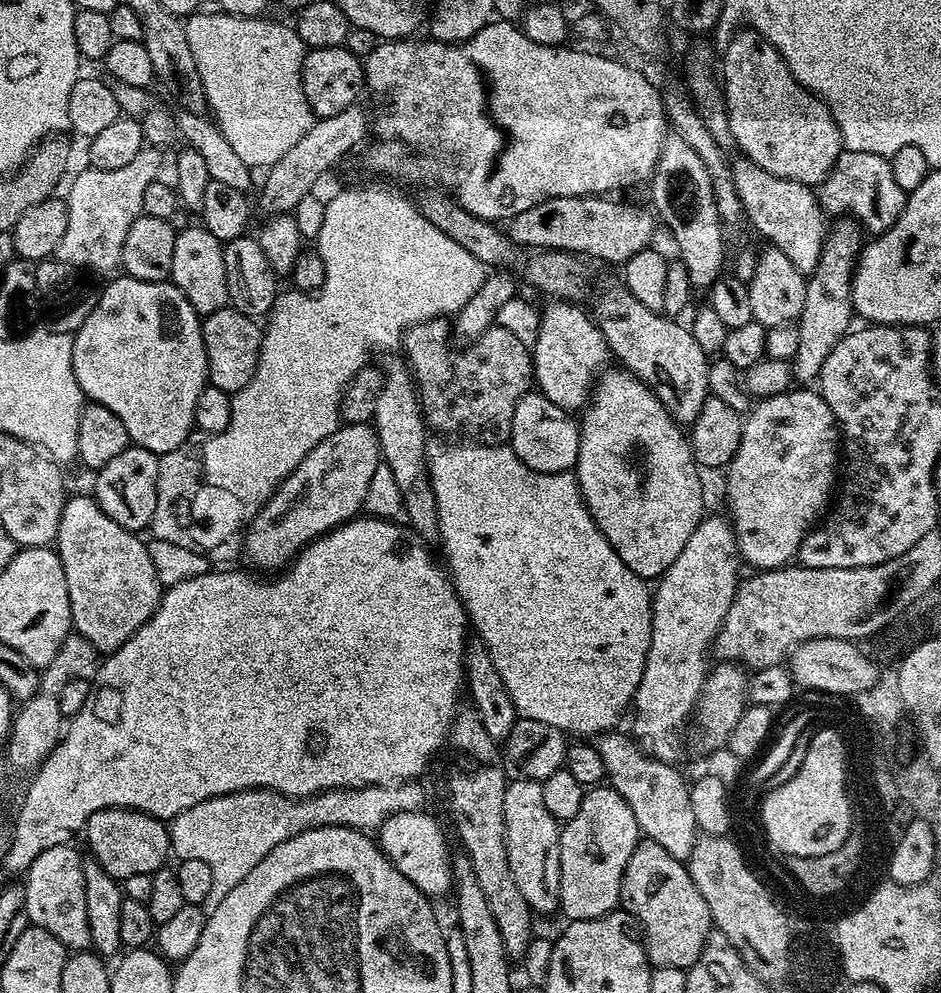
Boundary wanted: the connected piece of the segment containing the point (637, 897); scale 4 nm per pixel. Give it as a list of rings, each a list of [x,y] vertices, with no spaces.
[[[647,838],[641,839],[630,862],[626,862],[626,874],[622,878],[619,907],[629,912],[640,925],[648,954],[648,963],[658,968],[674,966],[687,970],[694,962],[698,962],[698,954],[702,954],[706,946],[706,938],[714,930],[712,915],[706,906],[706,898],[698,894],[698,886],[694,886],[685,861],[676,860],[670,854],[666,854],[662,846],[658,846]]]

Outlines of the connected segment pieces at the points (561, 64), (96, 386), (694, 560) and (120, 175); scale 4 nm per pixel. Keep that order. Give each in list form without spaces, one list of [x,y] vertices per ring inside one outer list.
[[[493,19],[480,32],[461,43],[441,43],[433,38],[405,38],[391,42],[377,43],[370,55],[363,57],[364,83],[367,91],[372,91],[380,99],[380,109],[374,112],[374,132],[381,141],[408,145],[417,153],[433,152],[436,164],[446,169],[446,178],[450,182],[450,195],[470,214],[480,220],[507,222],[513,216],[538,206],[550,198],[567,196],[602,196],[616,194],[619,188],[628,188],[631,184],[651,181],[656,163],[662,154],[664,139],[670,132],[668,118],[664,114],[664,103],[660,92],[644,77],[639,67],[631,68],[620,60],[611,60],[608,56],[599,56],[596,52],[579,52],[573,46],[551,48],[538,42],[530,42],[526,34],[515,23]]]
[[[120,274],[117,280],[110,281],[101,290],[100,296],[95,297],[95,301],[94,310],[90,310],[90,318],[86,318],[86,322],[82,322],[82,326],[74,333],[72,338],[74,342],[74,358],[72,359],[74,362],[74,378],[78,378],[78,386],[84,391],[85,397],[91,403],[106,406],[106,410],[114,410],[114,414],[118,414],[122,426],[126,426],[129,441],[135,447],[163,454],[182,446],[193,435],[194,405],[198,402],[198,394],[208,383],[206,346],[202,342],[202,330],[200,329],[201,317],[196,315],[195,310],[190,306],[190,302],[177,290],[175,284],[158,280],[139,280],[127,274]]]
[[[708,514],[700,521],[694,534],[690,534],[690,542],[686,542],[682,554],[678,554],[674,566],[667,568],[655,585],[650,650],[642,682],[638,682],[634,701],[636,721],[633,722],[630,732],[640,747],[657,760],[665,760],[667,764],[675,765],[676,759],[684,752],[684,727],[687,724],[689,727],[690,717],[695,713],[696,699],[700,697],[700,691],[710,671],[708,655],[713,655],[716,636],[720,633],[720,627],[734,602],[736,590],[742,583],[740,568],[742,569],[742,557],[736,544],[736,530],[732,527],[731,519],[724,514]]]
[[[146,146],[126,166],[119,170],[98,170],[97,168],[85,167],[85,172],[80,172],[72,180],[68,188],[66,203],[68,217],[66,218],[66,234],[62,234],[62,242],[58,242],[54,253],[55,259],[72,265],[73,269],[89,268],[92,272],[108,272],[111,268],[119,269],[122,258],[122,242],[126,240],[126,233],[130,226],[142,215],[142,198],[146,188],[158,180],[160,172],[161,149]]]

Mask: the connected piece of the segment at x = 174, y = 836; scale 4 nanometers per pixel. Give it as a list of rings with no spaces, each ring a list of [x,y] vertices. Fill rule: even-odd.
[[[416,782],[406,784],[375,784],[369,788],[334,788],[330,792],[319,792],[317,796],[305,796],[303,798],[293,798],[283,796],[281,792],[271,792],[268,788],[251,788],[245,792],[235,792],[234,794],[226,794],[218,798],[210,798],[201,804],[195,804],[190,810],[186,810],[182,814],[178,814],[170,821],[170,852],[173,857],[180,860],[189,860],[190,858],[198,858],[198,862],[206,862],[206,866],[210,866],[210,875],[214,878],[214,886],[210,890],[207,898],[209,905],[216,905],[222,902],[222,898],[226,894],[230,894],[230,890],[234,890],[234,886],[238,886],[238,882],[242,882],[242,878],[246,878],[246,874],[250,874],[250,870],[254,870],[254,866],[258,866],[258,862],[262,862],[262,858],[266,858],[266,854],[270,854],[270,850],[274,850],[274,846],[278,846],[282,842],[286,842],[291,836],[298,835],[299,832],[305,832],[307,828],[321,828],[323,824],[330,826],[346,826],[347,828],[358,828],[361,830],[372,830],[383,824],[386,818],[390,818],[399,812],[414,812],[425,807],[424,792],[420,789],[421,785]]]

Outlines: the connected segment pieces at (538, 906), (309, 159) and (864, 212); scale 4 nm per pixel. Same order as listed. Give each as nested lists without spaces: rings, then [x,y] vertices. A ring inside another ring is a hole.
[[[513,780],[504,799],[504,833],[510,858],[510,870],[522,898],[533,913],[556,912],[560,906],[560,830],[561,821],[546,810],[542,783],[538,780]]]
[[[355,103],[342,114],[334,114],[317,119],[298,143],[271,168],[263,173],[264,185],[260,188],[260,208],[265,217],[292,214],[299,209],[302,198],[313,195],[316,183],[347,154],[351,148],[359,149],[365,143],[364,135],[370,132],[370,116],[360,109],[361,105]],[[364,140],[364,141],[363,141]],[[361,143],[361,144],[360,144]],[[360,144],[360,145],[359,145]]]
[[[841,151],[830,174],[818,186],[820,206],[829,217],[848,217],[860,221],[872,234],[890,230],[904,209],[906,193],[894,179],[892,161],[889,157],[865,152]]]

